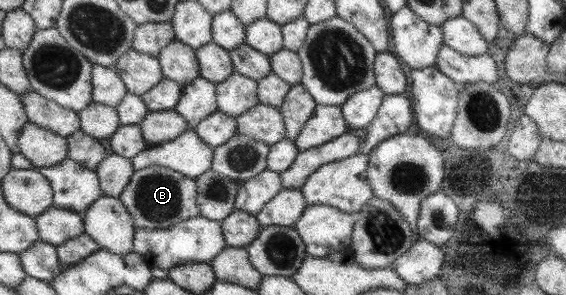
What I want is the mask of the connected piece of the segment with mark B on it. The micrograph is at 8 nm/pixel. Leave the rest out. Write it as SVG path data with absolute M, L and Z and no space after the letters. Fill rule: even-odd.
M154 165L135 171L120 199L130 211L137 228L170 229L182 221L202 216L197 201L198 192L198 182L195 178L168 167Z

